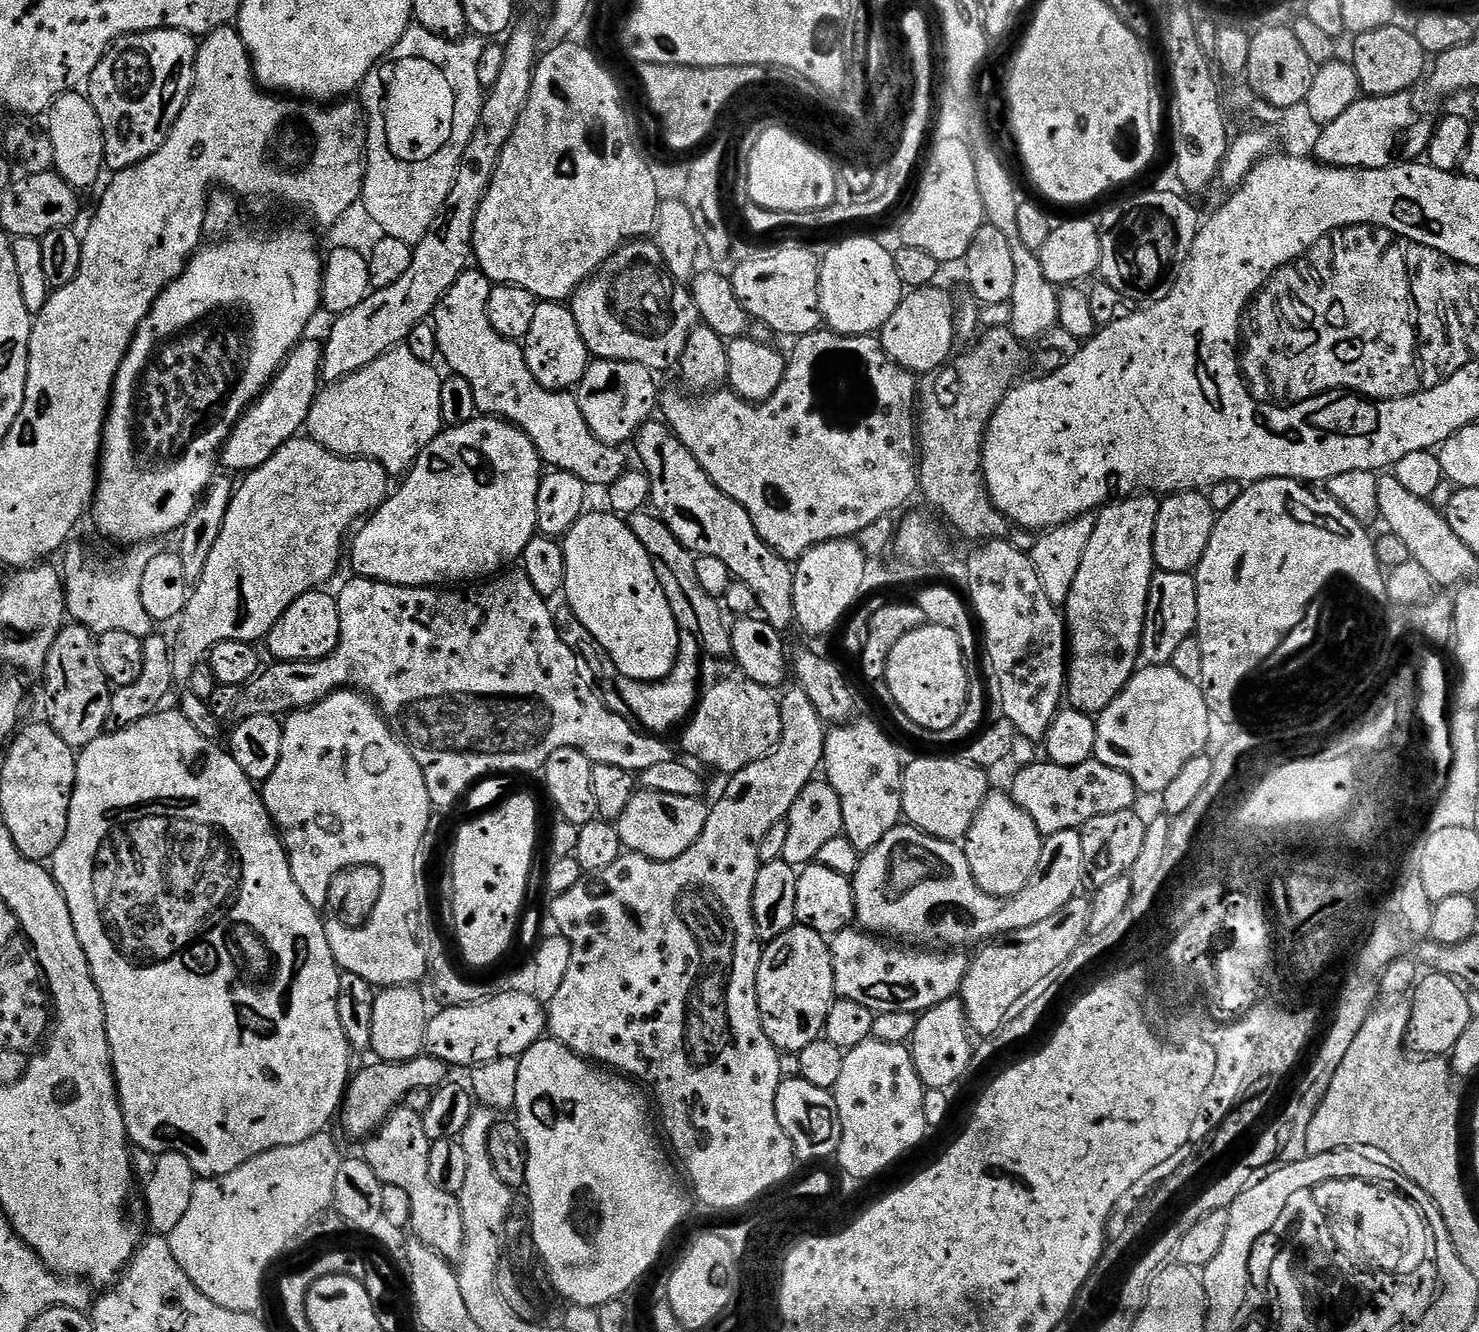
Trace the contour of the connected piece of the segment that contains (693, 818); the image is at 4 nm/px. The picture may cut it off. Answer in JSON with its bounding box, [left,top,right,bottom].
[618,791,709,860]

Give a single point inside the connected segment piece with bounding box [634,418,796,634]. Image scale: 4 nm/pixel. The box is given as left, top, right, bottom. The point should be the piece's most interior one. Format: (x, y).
(707, 522)

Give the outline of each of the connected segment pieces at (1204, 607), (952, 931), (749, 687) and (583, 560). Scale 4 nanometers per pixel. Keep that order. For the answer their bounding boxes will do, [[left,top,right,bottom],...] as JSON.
[[1194,478,1388,717],[851,822,1085,950],[680,658,782,774],[562,510,681,680]]

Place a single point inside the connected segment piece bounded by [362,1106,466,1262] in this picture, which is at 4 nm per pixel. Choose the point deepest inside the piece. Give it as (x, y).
(398, 1151)

